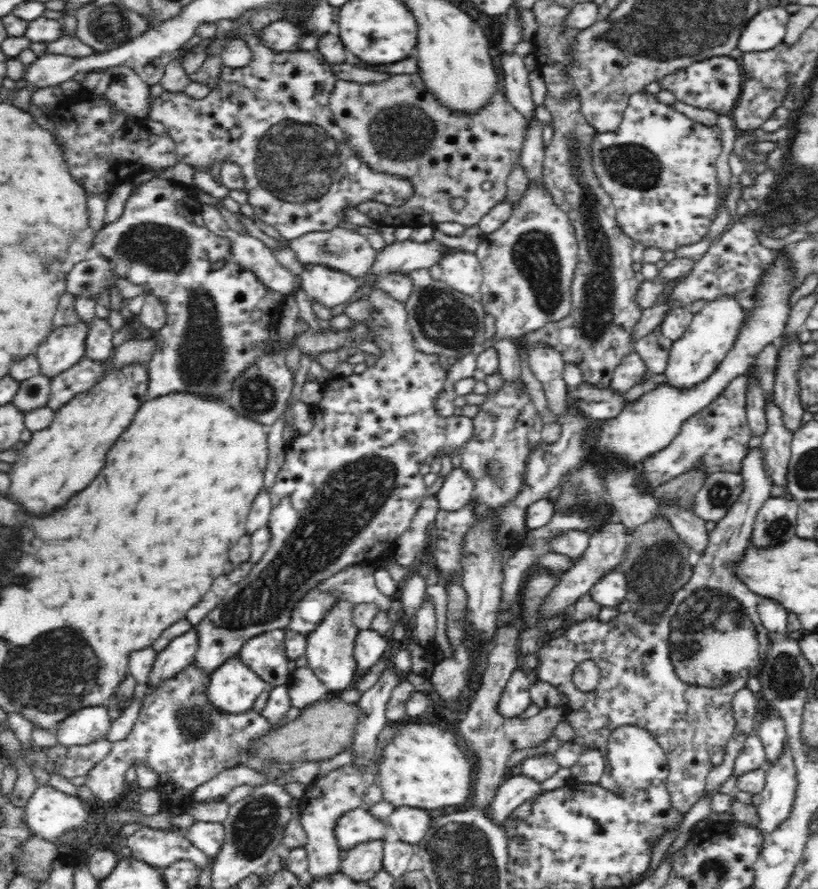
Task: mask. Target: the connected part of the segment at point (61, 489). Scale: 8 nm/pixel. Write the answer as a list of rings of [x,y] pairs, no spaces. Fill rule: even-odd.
[[[142,357],[121,363],[113,359],[103,366],[92,385],[54,409],[52,422],[46,428],[33,431],[8,472],[11,478],[8,495],[19,499],[30,512],[40,512],[40,508],[52,508],[52,504],[60,504],[60,500],[84,488],[106,464],[108,450],[148,400],[148,385],[148,362]]]

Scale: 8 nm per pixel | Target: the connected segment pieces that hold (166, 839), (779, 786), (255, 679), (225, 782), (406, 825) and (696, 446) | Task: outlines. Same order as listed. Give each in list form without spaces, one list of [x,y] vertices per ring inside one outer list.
[[[140,827],[126,842],[132,857],[162,870],[180,858],[193,860],[200,870],[208,865],[209,856],[180,832]]]
[[[784,736],[782,752],[767,760],[766,778],[761,790],[762,801],[757,806],[764,835],[774,830],[792,812],[798,786],[798,771],[789,736]]]
[[[241,651],[226,657],[209,675],[208,695],[212,703],[228,712],[248,710],[254,700],[272,686],[246,663]]]
[[[239,763],[238,765],[220,771],[212,780],[200,784],[200,786],[194,790],[192,798],[198,802],[222,799],[232,789],[240,787],[243,784],[260,786],[260,784],[264,784],[264,782],[266,782],[266,780],[264,780],[264,776],[262,776],[260,772]]]
[[[400,804],[388,814],[386,821],[401,842],[416,845],[426,835],[433,818],[423,808]]]
[[[734,376],[728,382],[728,386],[722,388],[720,394],[709,405],[686,419],[672,442],[668,442],[665,448],[642,460],[647,482],[654,485],[655,488],[662,480],[684,472],[700,454],[705,453],[707,470],[711,472],[716,472],[716,470],[739,472],[742,458],[748,450],[748,442],[753,434],[744,408],[744,392],[746,392],[746,377]]]

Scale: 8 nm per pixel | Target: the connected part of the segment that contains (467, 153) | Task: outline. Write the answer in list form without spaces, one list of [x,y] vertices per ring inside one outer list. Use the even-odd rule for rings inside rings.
[[[410,74],[410,76],[389,76],[380,81],[371,81],[370,83],[360,83],[353,81],[337,80],[334,84],[334,89],[329,95],[329,106],[336,122],[337,127],[344,131],[344,135],[348,140],[348,147],[354,155],[363,163],[372,169],[374,172],[380,174],[388,174],[388,176],[400,177],[410,185],[412,185],[412,194],[400,204],[400,206],[390,206],[388,204],[380,204],[377,202],[368,202],[368,208],[358,208],[362,212],[366,212],[372,221],[382,224],[382,227],[420,227],[421,225],[435,226],[438,223],[445,221],[456,221],[466,228],[476,225],[479,219],[488,211],[498,200],[502,200],[506,196],[506,176],[508,176],[508,168],[512,166],[512,162],[519,157],[520,148],[525,136],[524,130],[527,127],[527,119],[520,113],[510,102],[506,99],[506,95],[498,90],[489,94],[489,98],[485,101],[484,105],[478,105],[476,109],[472,110],[456,110],[448,106],[447,102],[440,101],[425,84],[425,81],[418,74]],[[454,198],[462,198],[464,200],[464,208],[454,210],[452,208],[452,200]]]

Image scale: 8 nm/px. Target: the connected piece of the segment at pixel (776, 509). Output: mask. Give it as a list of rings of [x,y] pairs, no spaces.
[[[792,496],[770,497],[760,507],[751,540],[755,544],[780,544],[796,536],[799,500]]]

